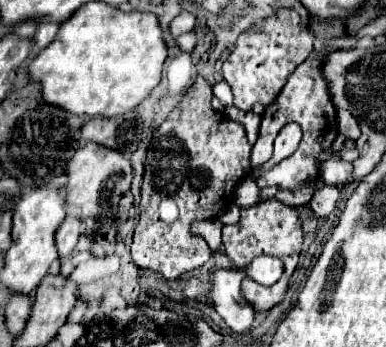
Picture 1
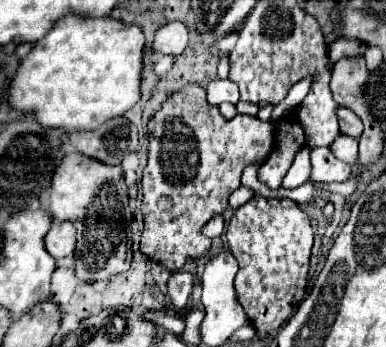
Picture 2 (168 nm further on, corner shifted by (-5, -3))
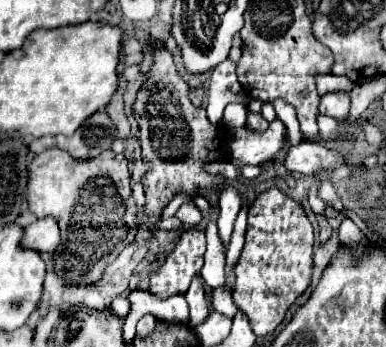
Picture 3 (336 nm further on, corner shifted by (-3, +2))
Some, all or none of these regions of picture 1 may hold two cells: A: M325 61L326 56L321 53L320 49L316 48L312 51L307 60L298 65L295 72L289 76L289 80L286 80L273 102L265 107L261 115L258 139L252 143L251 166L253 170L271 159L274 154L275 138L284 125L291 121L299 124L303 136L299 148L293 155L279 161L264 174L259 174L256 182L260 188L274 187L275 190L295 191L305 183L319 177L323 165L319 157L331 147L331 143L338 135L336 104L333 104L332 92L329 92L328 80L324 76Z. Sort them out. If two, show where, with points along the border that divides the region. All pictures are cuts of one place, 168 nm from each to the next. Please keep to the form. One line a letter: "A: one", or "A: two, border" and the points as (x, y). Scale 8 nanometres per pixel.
A: one

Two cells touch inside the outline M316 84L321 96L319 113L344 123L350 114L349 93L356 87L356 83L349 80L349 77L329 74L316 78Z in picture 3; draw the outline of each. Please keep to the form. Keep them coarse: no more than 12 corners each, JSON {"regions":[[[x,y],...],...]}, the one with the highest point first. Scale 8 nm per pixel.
{"regions":[[[333,74],[316,78],[320,96],[351,93],[356,83]],[[325,93],[319,113],[344,123],[349,93]]]}

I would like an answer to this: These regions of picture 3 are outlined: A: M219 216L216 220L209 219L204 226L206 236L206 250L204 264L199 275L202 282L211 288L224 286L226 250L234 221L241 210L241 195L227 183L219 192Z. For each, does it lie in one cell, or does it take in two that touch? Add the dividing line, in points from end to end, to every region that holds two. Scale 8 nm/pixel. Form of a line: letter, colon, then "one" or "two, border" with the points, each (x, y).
A: two, border (216, 220), (219, 236), (226, 245)

